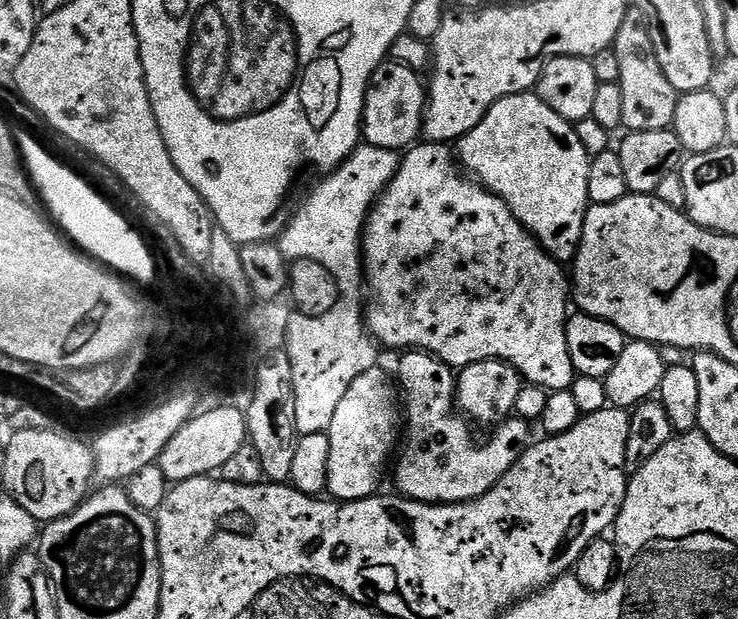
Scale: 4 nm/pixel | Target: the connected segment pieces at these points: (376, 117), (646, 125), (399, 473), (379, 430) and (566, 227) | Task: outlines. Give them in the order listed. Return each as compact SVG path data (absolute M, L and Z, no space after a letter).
M385 62L374 70L364 95L362 136L379 148L407 150L421 139L424 130L424 110L428 107L426 84L421 73L401 64Z
M643 19L624 20L622 30L618 30L616 35L614 51L618 54L624 128L628 132L672 128L680 96L674 90L674 86L670 86L666 74L662 74L662 66L658 66L658 54L654 50L647 23Z
M408 350L401 356L404 357L394 376L402 393L406 435L395 461L395 491L423 504L464 504L485 496L533 443L533 425L527 420L509 418L493 431L496 433L489 440L472 444L469 421L458 411L454 369L429 352Z
M377 366L366 370L366 374L358 374L358 378L350 382L346 398L338 402L338 410L334 410L334 418L328 427L330 466L327 491L340 502L365 500L381 491L380 479L384 476L384 463L393 459L402 432L398 388L393 377L389 373L388 377L382 368Z
M532 92L507 96L489 110L486 118L482 118L474 130L459 140L458 160L489 192L506 202L520 225L532 233L555 260L575 261L576 251L582 242L582 226L590 207L588 187L592 162L582 142L578 142L578 134L569 121L554 114L554 110L550 110L550 106L546 106L546 102Z

